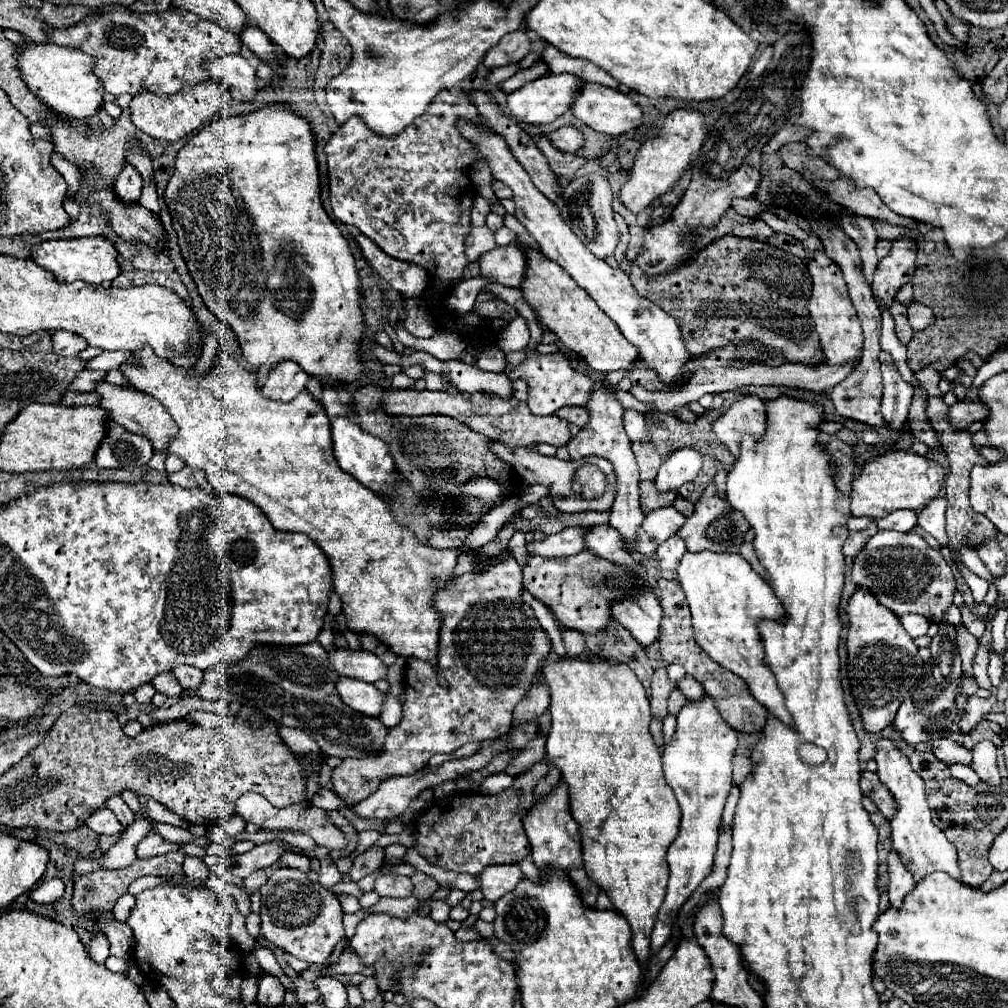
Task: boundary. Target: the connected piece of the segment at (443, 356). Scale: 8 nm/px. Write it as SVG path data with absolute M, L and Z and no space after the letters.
M387 317L387 321L389 321L389 325L395 329L397 339L401 341L403 347L411 347L411 349L415 349L415 351L431 353L431 355L435 355L435 357L441 359L441 361L457 359L459 353L465 351L465 339L463 339L461 335L441 333L441 335L433 335L433 337L429 337L429 339L419 339L419 337L413 337L411 333L407 333L407 329L401 327L401 321L399 321L399 319Z

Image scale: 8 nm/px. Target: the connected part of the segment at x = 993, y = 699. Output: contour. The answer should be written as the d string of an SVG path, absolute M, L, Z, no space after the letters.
M977 695L969 697L969 701L967 701L967 705L965 705L965 717L963 717L961 723L959 723L959 729L961 729L961 731L973 729L973 727L979 723L979 719L981 719L983 715L987 715L997 703L999 703L999 701L997 701L997 695L991 695L991 697L987 697L987 699L981 699L981 697L977 697Z

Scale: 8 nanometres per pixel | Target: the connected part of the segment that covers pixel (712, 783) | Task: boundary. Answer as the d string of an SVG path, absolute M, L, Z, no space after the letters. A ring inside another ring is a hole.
M705 695L701 703L687 703L687 707L679 711L675 735L663 751L663 771L669 787L677 797L683 817L679 833L667 851L671 877L665 903L659 911L659 919L653 929L651 955L657 955L659 949L671 939L673 923L677 919L675 915L679 913L683 903L693 895L693 891L701 885L701 881L711 873L713 857L717 851L721 813L727 795L733 787L731 757L735 747L737 747L735 729L727 727L727 723L717 715L717 709L711 703L709 695Z

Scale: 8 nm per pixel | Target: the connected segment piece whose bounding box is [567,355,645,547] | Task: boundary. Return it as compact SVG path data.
M573 355L571 361L577 365L577 369L585 377L589 377L593 381L593 391L591 391L591 399L585 405L585 409L589 411L589 421L567 443L569 455L573 459L581 459L581 457L589 457L589 455L599 455L599 457L605 457L605 459L613 461L613 467L615 467L615 473L617 473L617 497L615 497L615 503L611 507L609 523L625 537L625 541L631 547L635 547L637 545L637 529L641 527L645 515L643 515L641 505L639 505L639 467L637 467L635 455L631 451L631 441L629 441L627 433L623 429L623 405L617 399L615 387L607 381L607 373L597 373L579 355Z

